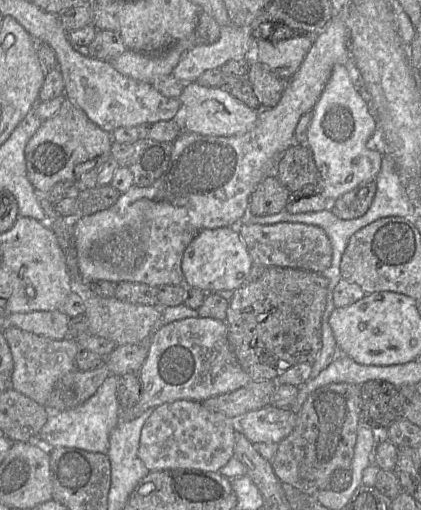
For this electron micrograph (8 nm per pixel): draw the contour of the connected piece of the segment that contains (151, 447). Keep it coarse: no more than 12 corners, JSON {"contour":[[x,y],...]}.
{"contour":[[202,402],[156,407],[138,455],[150,471],[218,472],[234,419]]}

